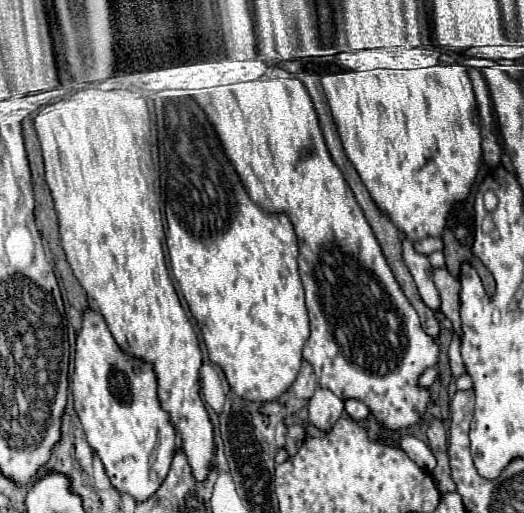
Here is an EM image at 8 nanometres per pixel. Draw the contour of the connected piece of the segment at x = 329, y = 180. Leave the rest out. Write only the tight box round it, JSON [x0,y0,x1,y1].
[116,59,438,431]

